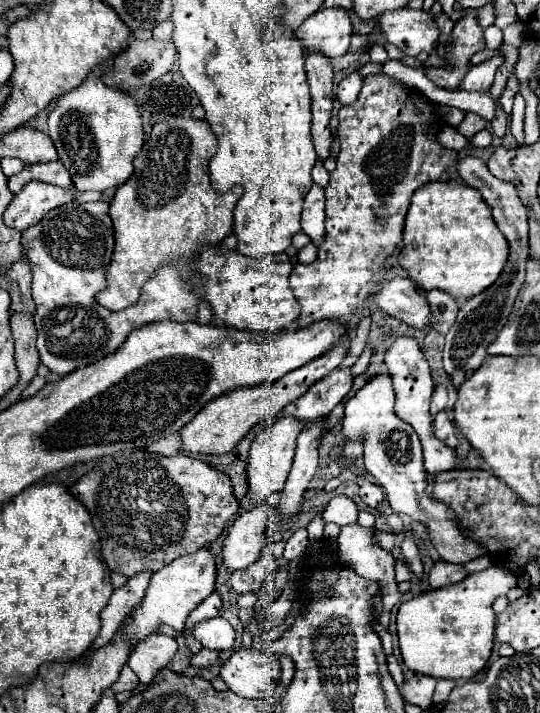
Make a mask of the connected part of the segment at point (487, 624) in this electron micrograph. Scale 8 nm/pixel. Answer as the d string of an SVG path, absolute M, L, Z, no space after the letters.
M491 566L483 572L469 574L459 584L451 584L445 588L429 590L413 600L407 600L399 606L397 612L397 634L399 634L399 648L403 662L409 670L415 670L419 674L427 674L433 678L471 678L475 676L489 660L491 648L493 648L493 630L495 630L495 612L493 602L499 596L505 596L511 588L517 586L517 578L503 568Z

